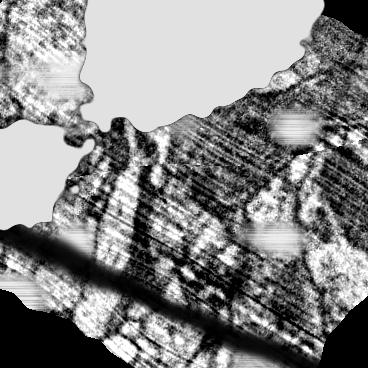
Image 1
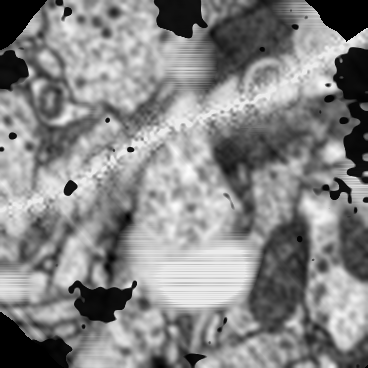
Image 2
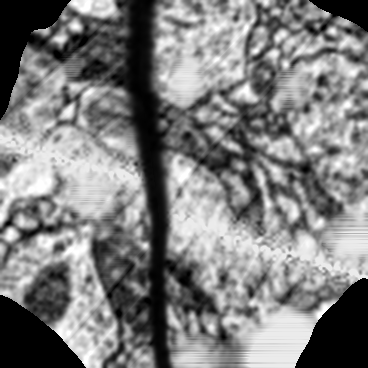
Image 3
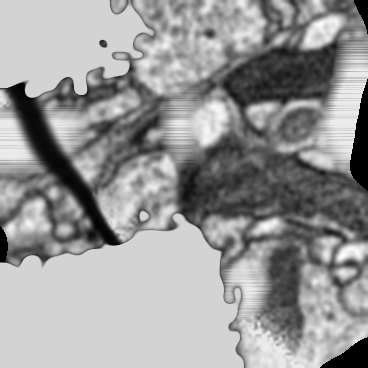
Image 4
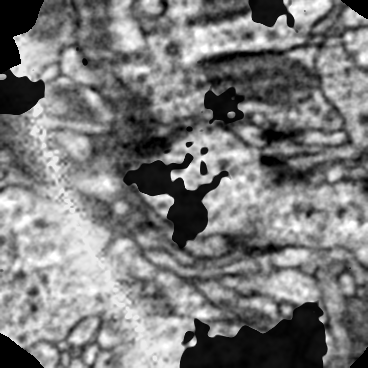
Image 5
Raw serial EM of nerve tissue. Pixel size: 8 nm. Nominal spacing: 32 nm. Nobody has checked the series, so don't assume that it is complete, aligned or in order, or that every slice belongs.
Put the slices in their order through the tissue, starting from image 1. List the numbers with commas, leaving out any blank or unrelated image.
1, 4, 2, 5, 3

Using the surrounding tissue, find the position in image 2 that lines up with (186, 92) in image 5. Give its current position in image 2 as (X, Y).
(277, 197)

